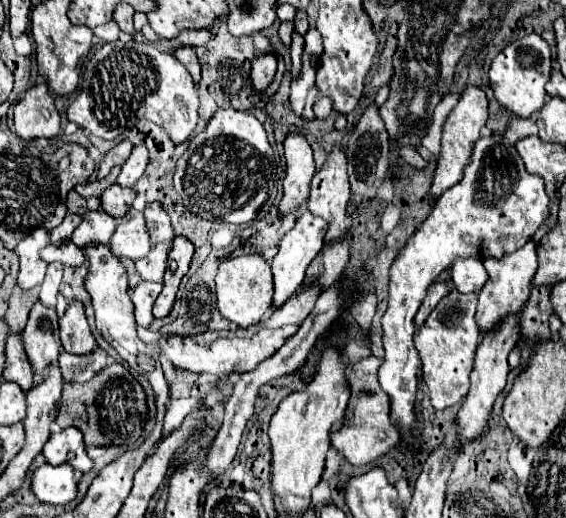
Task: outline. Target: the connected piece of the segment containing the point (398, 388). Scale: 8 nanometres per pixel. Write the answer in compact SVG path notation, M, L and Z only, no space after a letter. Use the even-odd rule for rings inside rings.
M501 135L483 137L473 147L473 161L461 183L447 189L435 203L423 227L407 241L391 265L389 305L383 315L385 357L379 369L381 389L391 399L391 423L399 429L399 449L405 453L415 443L417 415L415 399L421 359L413 345L415 315L427 289L439 273L447 271L457 257L499 257L523 247L535 231L549 219L549 197L539 175L527 173L519 155L503 143Z

